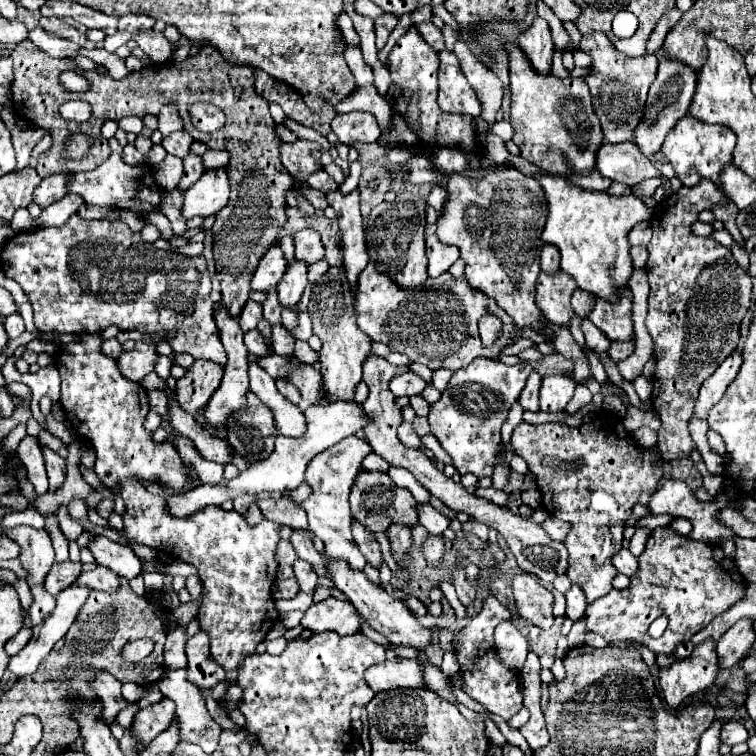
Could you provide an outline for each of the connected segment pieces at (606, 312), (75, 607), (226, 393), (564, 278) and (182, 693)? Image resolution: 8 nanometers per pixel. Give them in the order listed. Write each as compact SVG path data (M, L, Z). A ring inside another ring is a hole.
M624 294L616 306L612 302L604 302L602 298L596 298L594 310L588 314L588 318L614 342L624 342L634 338L634 326L632 326L632 294Z
M74 582L74 584L68 586L66 590L62 590L62 592L56 596L56 608L54 608L54 612L50 612L50 614L40 622L40 626L34 626L34 636L30 638L30 642L28 642L16 656L10 658L8 670L12 670L16 676L26 676L26 674L36 672L38 664L48 656L48 652L52 650L52 646L54 646L62 636L66 636L68 628L72 626L72 622L76 620L80 608L84 606L88 594L90 594L90 588L88 588L88 586L82 586L82 584L78 584L78 582Z
M220 302L216 304L216 310L214 310L214 316L216 316L216 324L222 332L222 344L226 348L226 354L228 354L228 364L226 364L226 370L224 370L224 378L218 386L218 390L212 394L212 398L208 400L202 416L206 422L210 422L210 426L214 428L220 428L222 424L226 424L226 418L232 414L232 412L242 412L246 408L246 394L248 394L248 350L244 346L244 332L240 330L238 322L232 322L232 318L228 318L228 314L224 314L224 308L220 306Z
M540 272L540 278L536 282L536 304L540 304L542 314L556 326L570 328L572 324L572 308L570 308L570 298L572 292L576 290L576 282L568 278L568 274L544 274Z
M166 670L162 682L158 682L160 692L176 702L176 718L180 728L180 740L198 744L206 754L218 748L220 724L208 714L202 690L190 686L184 678L184 670Z

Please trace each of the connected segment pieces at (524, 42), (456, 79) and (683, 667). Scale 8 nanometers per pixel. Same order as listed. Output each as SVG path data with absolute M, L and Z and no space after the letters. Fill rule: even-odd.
M536 18L534 24L520 34L520 50L524 52L524 56L528 58L530 66L546 76L550 74L550 66L552 66L552 54L554 54L554 42L552 42L552 34L550 34L550 26L546 20Z
M442 50L438 52L438 58L440 58L440 72L438 72L440 108L452 114L468 114L474 118L480 116L480 102L476 98L476 92L468 84L466 76L462 74L456 54Z
M704 640L686 660L660 668L658 680L668 708L676 710L686 698L708 688L716 680L716 642Z

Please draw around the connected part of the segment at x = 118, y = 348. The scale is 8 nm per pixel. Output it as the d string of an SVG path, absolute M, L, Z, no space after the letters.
M115 337L109 340L105 340L101 347L101 352L107 356L112 357L113 359L117 359L122 353L122 351L122 345Z

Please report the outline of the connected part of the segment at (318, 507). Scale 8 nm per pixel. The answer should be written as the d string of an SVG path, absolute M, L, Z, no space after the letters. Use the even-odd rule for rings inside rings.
M348 436L348 438L340 440L336 446L332 446L330 450L316 454L316 458L312 458L312 462L308 462L308 468L306 468L306 482L312 486L312 494L308 496L308 500L302 506L308 514L310 530L324 542L326 558L332 562L344 560L350 566L350 570L364 570L364 566L366 566L364 556L360 554L360 550L352 538L352 532L350 532L352 514L350 514L350 506L348 506L348 494L350 494L350 486L360 470L362 460L370 452L372 452L372 446L368 446L368 442L364 442L356 436Z

